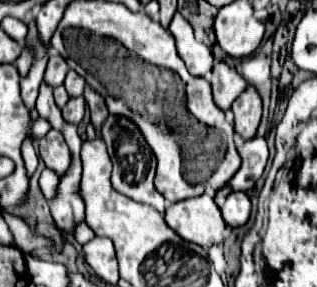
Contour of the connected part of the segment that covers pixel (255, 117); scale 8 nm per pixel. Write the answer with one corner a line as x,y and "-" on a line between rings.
247,86
247,90
233,102
231,110
235,116
235,132
239,132
243,138
253,138
261,120
259,92
253,86

